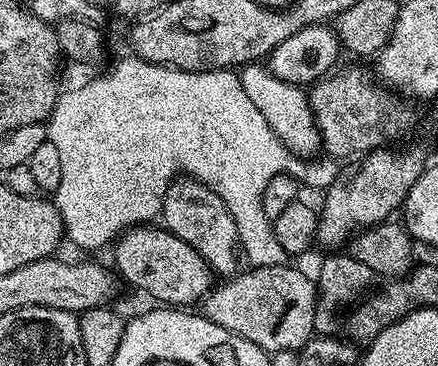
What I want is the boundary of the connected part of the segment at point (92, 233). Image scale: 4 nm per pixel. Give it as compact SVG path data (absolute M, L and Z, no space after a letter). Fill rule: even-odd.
M130 56L128 57L121 58L105 77L95 77L92 81L87 81L84 85L79 85L76 89L69 90L68 93L66 90L60 96L59 101L53 107L50 117L45 122L47 139L53 143L53 147L57 147L57 155L61 158L61 183L53 195L53 200L63 220L63 231L66 240L68 242L71 240L79 249L99 249L102 245L107 244L107 246L110 246L120 233L136 225L154 222L154 217L156 220L163 212L165 191L169 191L171 182L176 180L177 175L186 175L199 181L205 187L209 187L209 191L216 193L221 199L221 203L225 203L228 211L235 216L235 226L239 236L238 248L246 260L247 257L251 260L250 264L252 266L277 267L278 265L288 264L289 254L285 251L285 247L281 247L281 243L277 243L277 235L271 229L272 222L261 207L261 194L265 191L265 186L269 184L269 179L273 179L273 175L281 175L282 173L287 173L289 176L297 178L304 186L312 185L313 188L319 189L318 191L325 191L336 179L336 162L331 159L322 159L323 161L319 161L320 159L304 159L290 153L285 147L285 143L281 143L281 139L273 131L273 127L269 127L269 123L265 123L265 115L261 115L261 111L257 111L257 107L253 107L249 95L245 95L245 91L239 82L238 72L229 69L210 69L203 73L207 76L207 127L147 127L145 95L143 95L143 89L145 89L145 67L143 67L143 64L147 61L140 57L135 57L134 60Z

